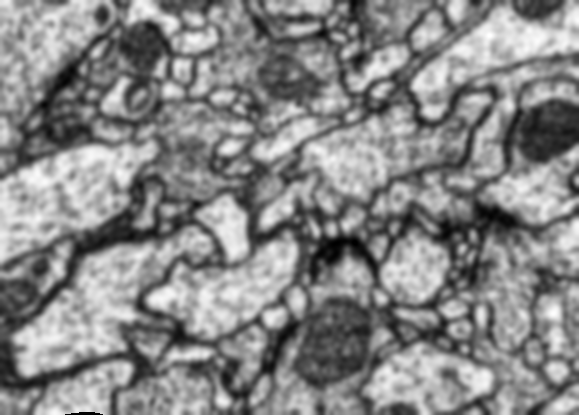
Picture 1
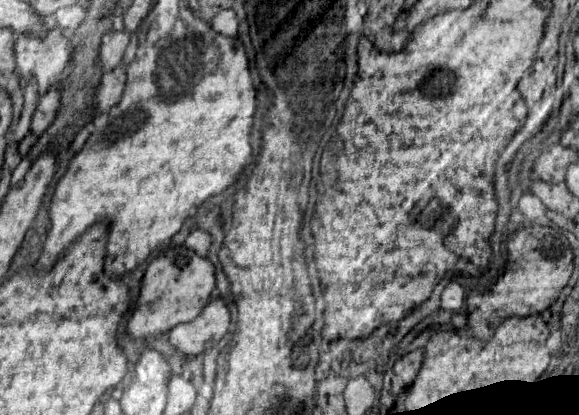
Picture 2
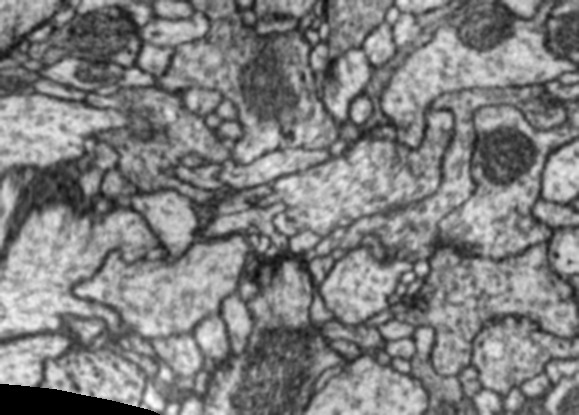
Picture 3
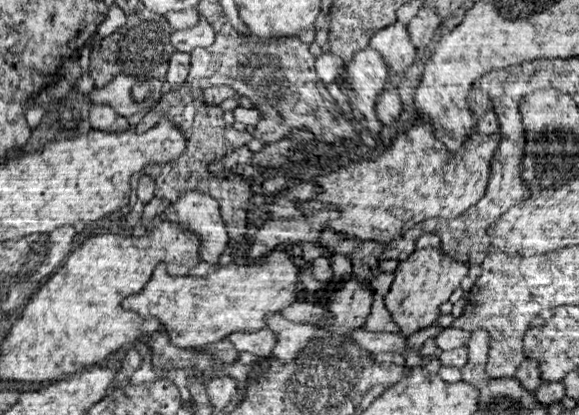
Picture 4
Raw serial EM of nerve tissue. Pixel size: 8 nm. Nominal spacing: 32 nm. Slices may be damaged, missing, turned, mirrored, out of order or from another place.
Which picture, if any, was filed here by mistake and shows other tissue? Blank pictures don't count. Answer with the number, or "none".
2

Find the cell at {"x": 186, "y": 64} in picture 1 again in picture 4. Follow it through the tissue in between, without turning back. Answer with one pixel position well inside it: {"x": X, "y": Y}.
{"x": 177, "y": 73}

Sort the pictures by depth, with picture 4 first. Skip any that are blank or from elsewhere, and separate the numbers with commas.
4, 3, 1

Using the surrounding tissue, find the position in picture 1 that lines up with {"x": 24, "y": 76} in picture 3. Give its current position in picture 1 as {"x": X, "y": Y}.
{"x": 79, "y": 112}

